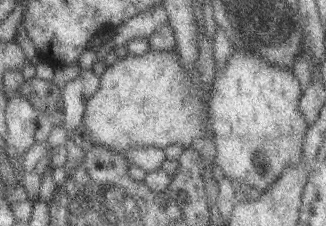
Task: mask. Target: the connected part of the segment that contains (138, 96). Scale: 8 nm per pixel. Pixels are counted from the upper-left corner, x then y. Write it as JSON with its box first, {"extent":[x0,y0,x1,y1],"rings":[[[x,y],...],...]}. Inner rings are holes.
{"extent":[82,49,308,191],"rings":[[[175,49],[169,51],[163,50],[151,50],[141,53],[141,55],[132,55],[125,54],[120,58],[116,58],[115,62],[112,65],[106,66],[105,70],[101,72],[101,75],[98,75],[99,83],[98,88],[87,98],[85,102],[85,109],[82,115],[82,123],[85,126],[85,129],[88,131],[89,141],[87,145],[101,146],[102,148],[107,148],[111,152],[115,152],[119,155],[125,154],[125,150],[129,150],[131,146],[151,146],[155,148],[163,149],[167,145],[183,145],[190,146],[197,139],[203,139],[205,133],[209,133],[211,137],[214,138],[215,151],[214,151],[214,165],[217,165],[223,173],[223,177],[233,180],[237,186],[241,186],[242,190],[246,188],[255,187],[259,191],[264,191],[268,189],[271,185],[274,184],[275,180],[281,174],[281,170],[285,166],[295,166],[301,158],[301,145],[304,140],[305,130],[308,128],[308,125],[305,123],[303,116],[298,110],[298,101],[300,98],[300,87],[297,79],[293,77],[290,70],[285,68],[279,68],[277,66],[271,66],[269,62],[265,59],[261,59],[261,56],[255,54],[251,50],[237,50],[231,49],[229,58],[225,61],[225,65],[222,68],[215,68],[213,74],[213,84],[211,85],[211,90],[207,94],[207,99],[202,100],[205,97],[203,89],[201,89],[201,81],[199,80],[199,74],[197,70],[193,72],[185,72],[181,62],[179,62],[179,56]]]}

